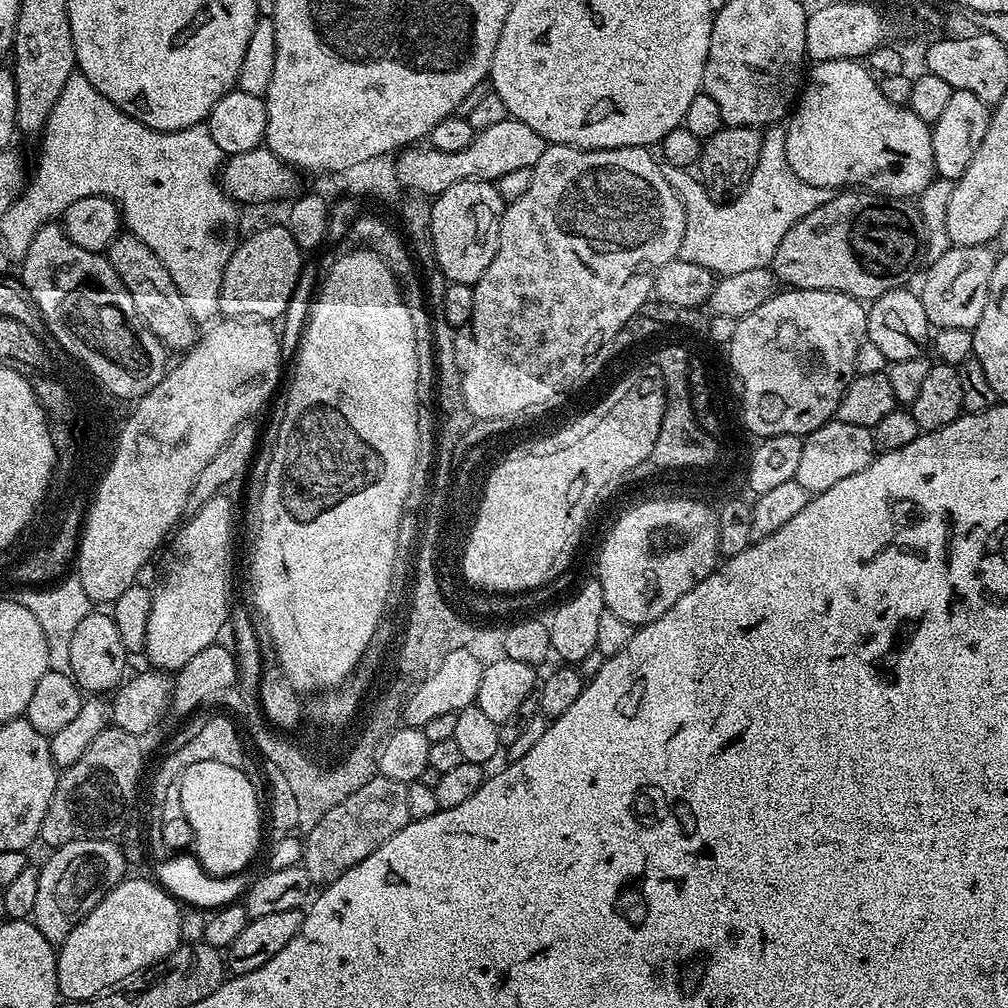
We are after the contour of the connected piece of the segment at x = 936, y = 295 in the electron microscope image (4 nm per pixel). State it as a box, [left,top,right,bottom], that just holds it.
[918,246,997,329]

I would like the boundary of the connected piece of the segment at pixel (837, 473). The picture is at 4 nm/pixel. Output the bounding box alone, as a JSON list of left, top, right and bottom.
[795,418,878,494]

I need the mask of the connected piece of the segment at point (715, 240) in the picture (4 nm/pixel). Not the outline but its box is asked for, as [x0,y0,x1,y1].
[663,127,833,276]

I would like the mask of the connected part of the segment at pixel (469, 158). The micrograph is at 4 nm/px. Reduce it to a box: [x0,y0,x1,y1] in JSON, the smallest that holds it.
[395,118,546,198]

